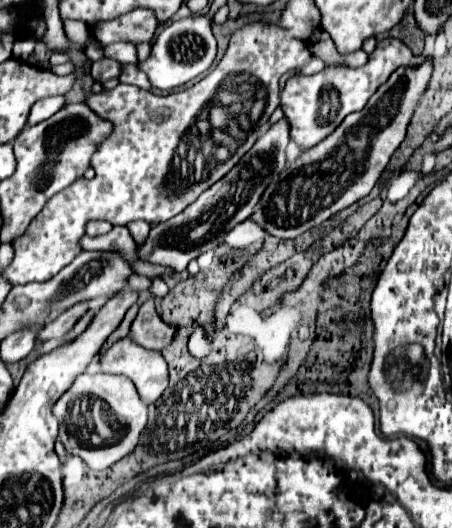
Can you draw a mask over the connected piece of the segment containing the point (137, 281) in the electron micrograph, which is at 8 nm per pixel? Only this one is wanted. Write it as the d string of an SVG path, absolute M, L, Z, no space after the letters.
M132 276L132 280L128 280L128 286L130 288L136 288L138 292L148 292L150 286L152 286L152 280L146 278L146 276Z

